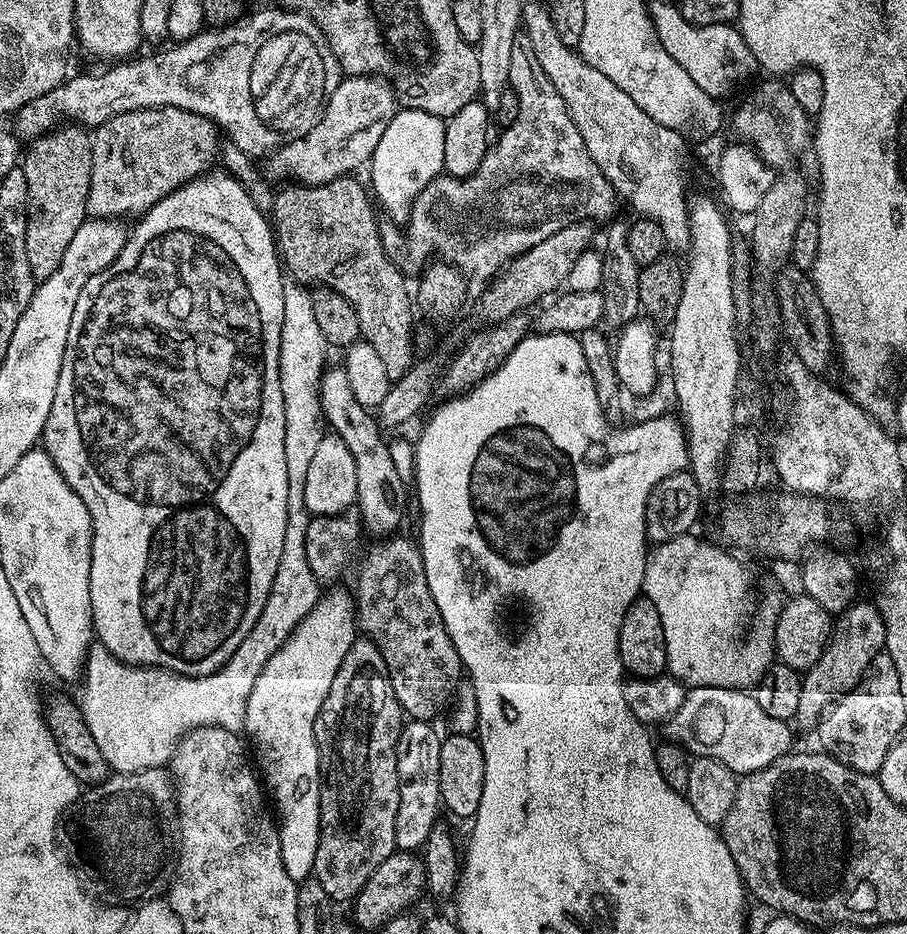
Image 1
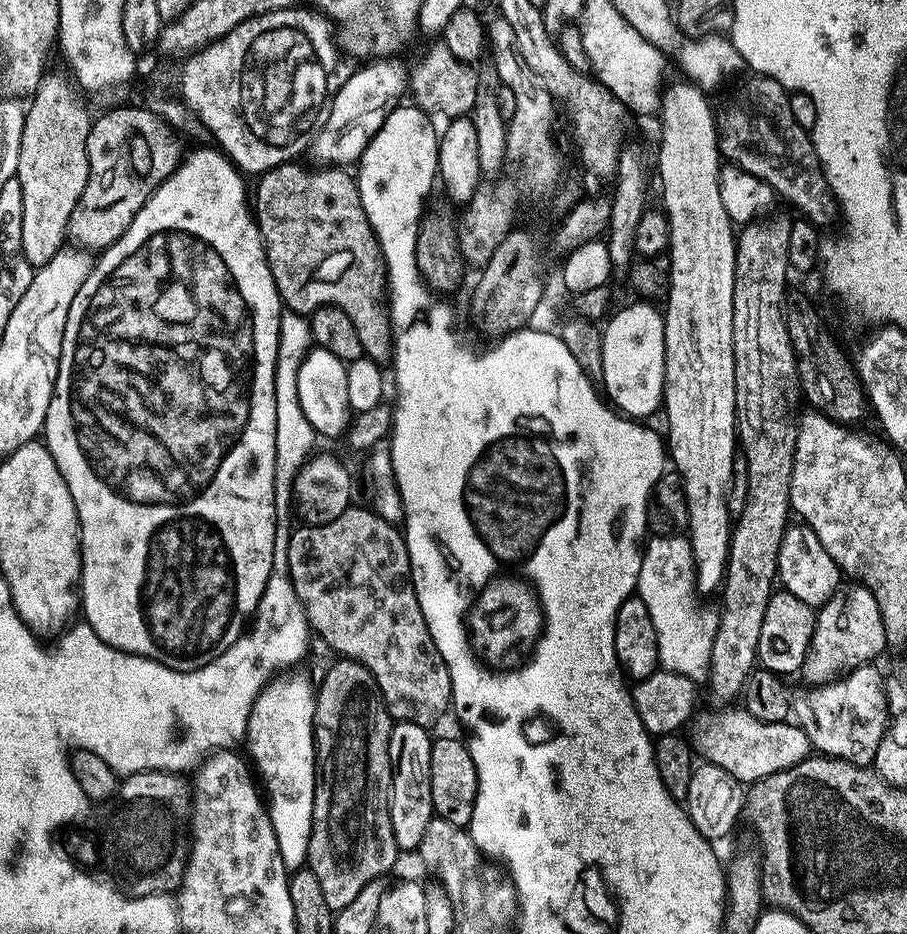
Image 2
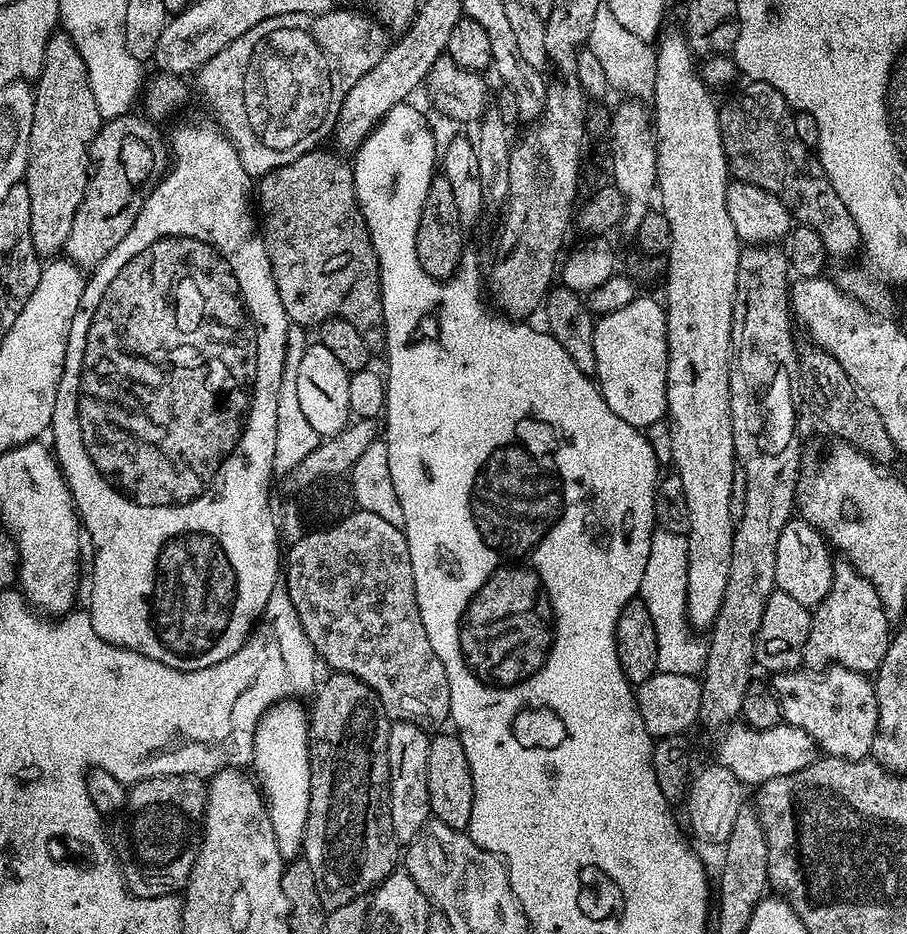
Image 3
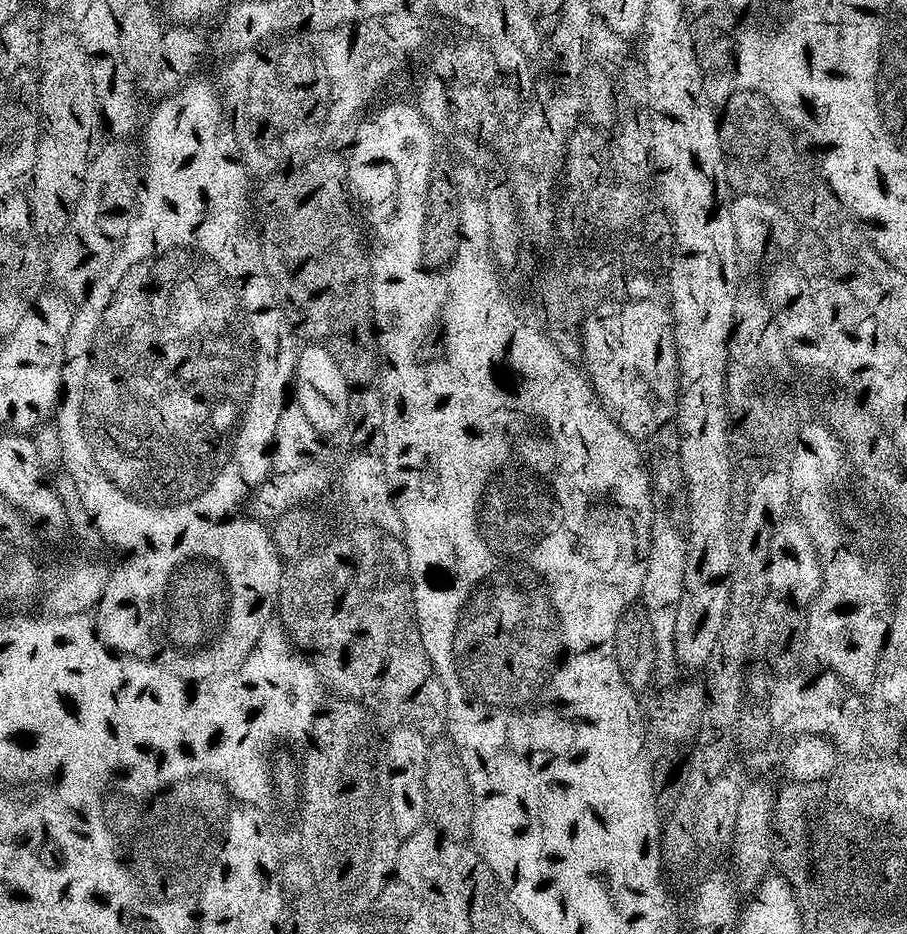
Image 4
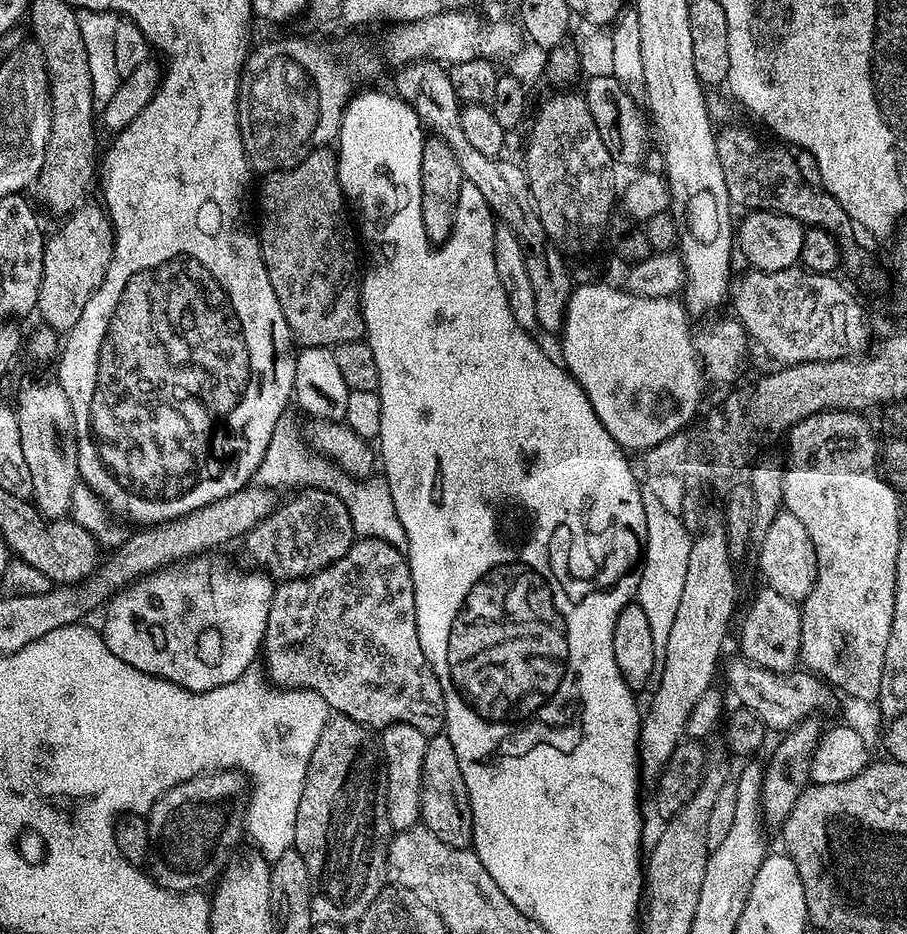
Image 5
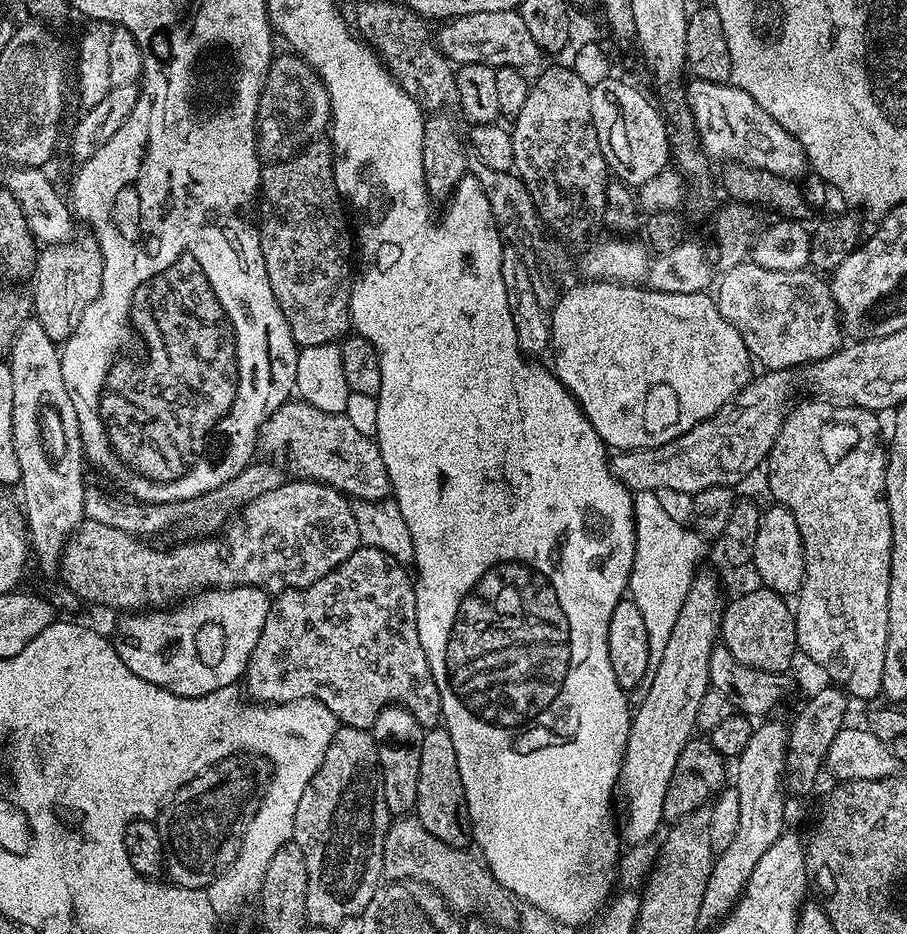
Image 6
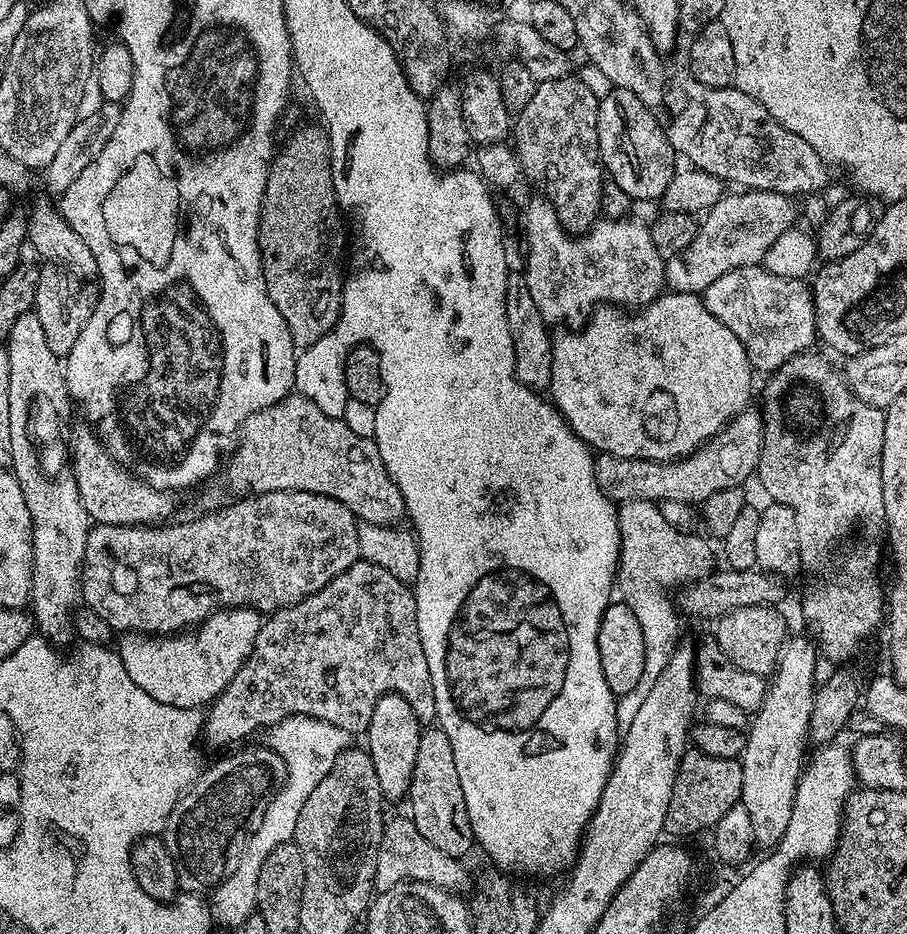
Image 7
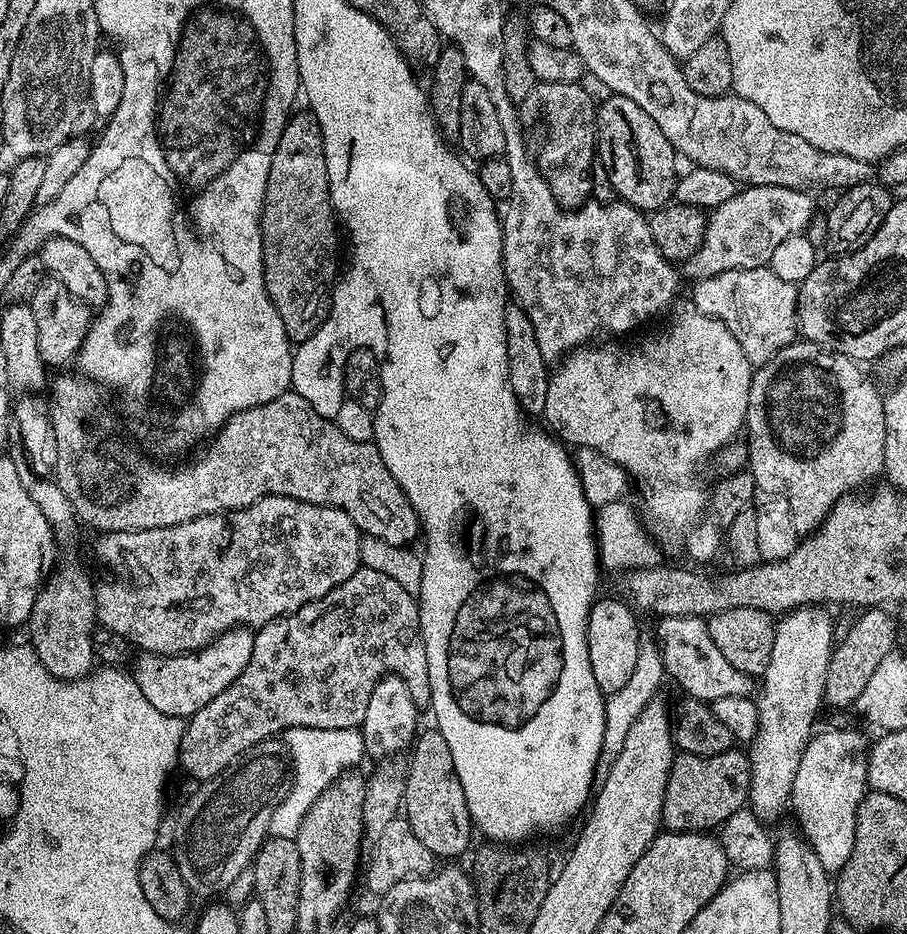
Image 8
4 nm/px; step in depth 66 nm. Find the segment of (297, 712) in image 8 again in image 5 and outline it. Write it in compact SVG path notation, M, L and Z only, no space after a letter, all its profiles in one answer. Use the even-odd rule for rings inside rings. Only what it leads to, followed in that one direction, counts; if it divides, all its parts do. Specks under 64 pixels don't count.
M374 536L357 539L350 546L350 550L346 550L346 554L342 554L333 564L327 564L326 567L312 573L310 576L288 578L275 585L272 601L270 602L270 614L264 631L262 664L266 669L267 679L273 685L282 689L312 689L324 699L333 713L348 716L359 724L371 726L376 730L383 730L390 724L401 722L422 730L427 737L445 731L442 686L438 682L430 662L426 662L426 654L422 654L422 642L418 642L416 607L414 606L414 582L412 581L412 571L408 565L408 557L401 549L392 546L390 542L384 542Z

